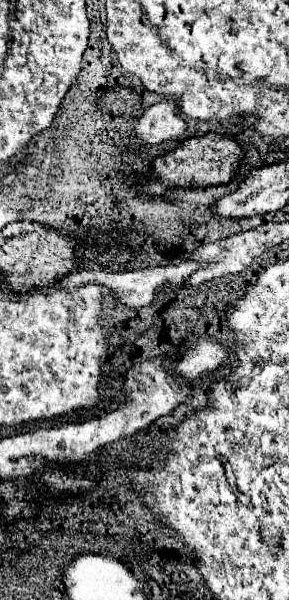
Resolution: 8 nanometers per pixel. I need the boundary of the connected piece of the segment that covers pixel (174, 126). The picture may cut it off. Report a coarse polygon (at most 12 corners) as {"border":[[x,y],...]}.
{"border":[[173,99],[151,105],[137,121],[149,145],[179,139],[187,121]]}

